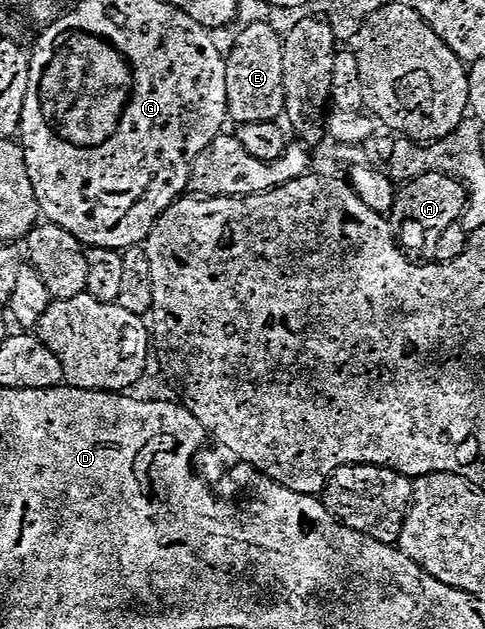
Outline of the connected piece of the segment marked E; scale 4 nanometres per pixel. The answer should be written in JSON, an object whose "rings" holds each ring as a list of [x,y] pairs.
{"rings":[[[271,22],[257,23],[244,27],[235,40],[231,53],[226,53],[227,62],[227,115],[236,125],[270,124],[284,115],[286,106],[285,75],[282,52],[284,37],[275,33]]]}

